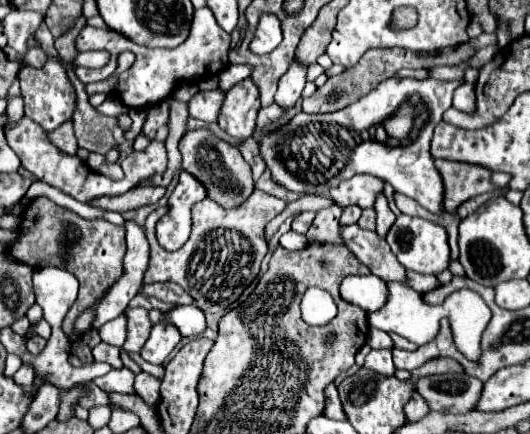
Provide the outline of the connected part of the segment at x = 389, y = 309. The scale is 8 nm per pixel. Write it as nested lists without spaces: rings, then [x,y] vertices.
[[[398,282],[388,284],[388,290],[390,290],[388,302],[380,312],[370,314],[370,318],[368,318],[370,326],[374,326],[378,330],[384,330],[384,332],[394,332],[394,334],[418,344],[418,346],[434,340],[434,336],[440,332],[440,320],[444,318],[444,308],[426,304],[416,290],[412,290],[410,286],[398,284]]]

